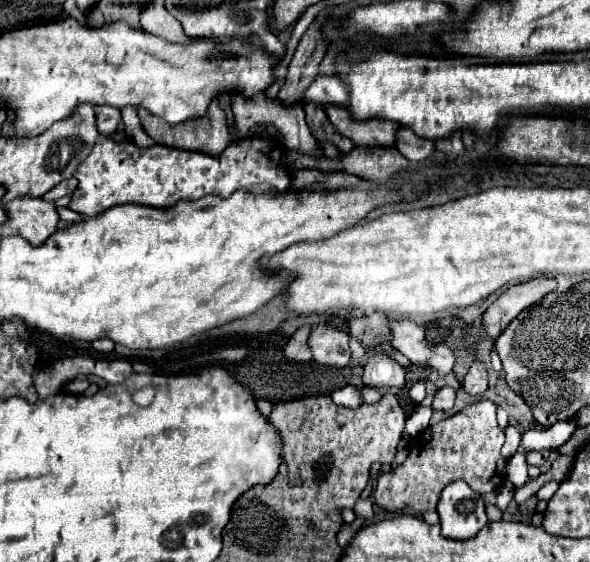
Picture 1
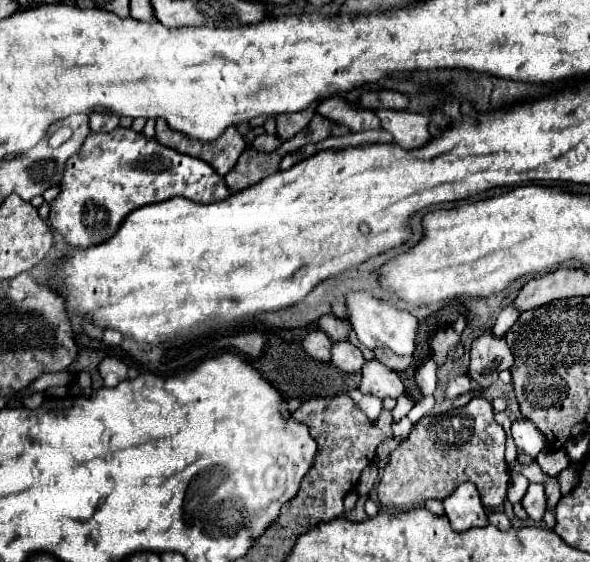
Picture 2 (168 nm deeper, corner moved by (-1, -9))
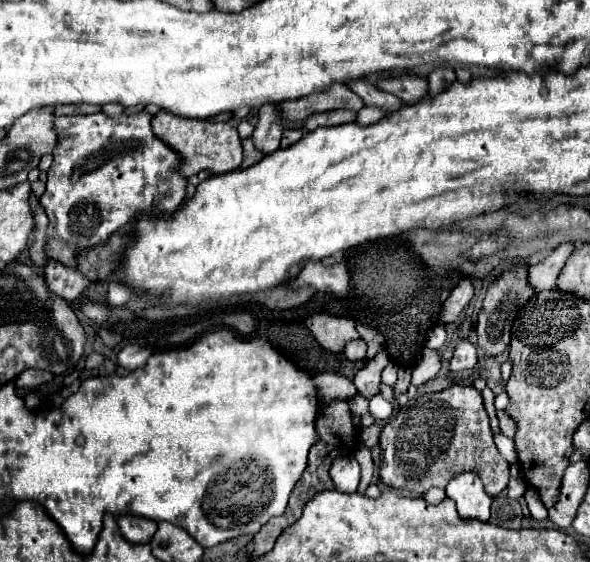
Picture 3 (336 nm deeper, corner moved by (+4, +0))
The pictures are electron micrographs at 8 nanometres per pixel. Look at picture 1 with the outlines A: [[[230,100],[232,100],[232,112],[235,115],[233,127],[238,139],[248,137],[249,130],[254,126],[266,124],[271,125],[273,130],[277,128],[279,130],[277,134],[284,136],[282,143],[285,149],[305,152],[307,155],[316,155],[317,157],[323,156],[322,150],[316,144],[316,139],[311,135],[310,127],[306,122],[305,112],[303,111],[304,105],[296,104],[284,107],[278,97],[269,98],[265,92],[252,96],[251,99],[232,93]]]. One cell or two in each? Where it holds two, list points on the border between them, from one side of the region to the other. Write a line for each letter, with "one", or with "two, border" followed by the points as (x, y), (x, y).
A: one

